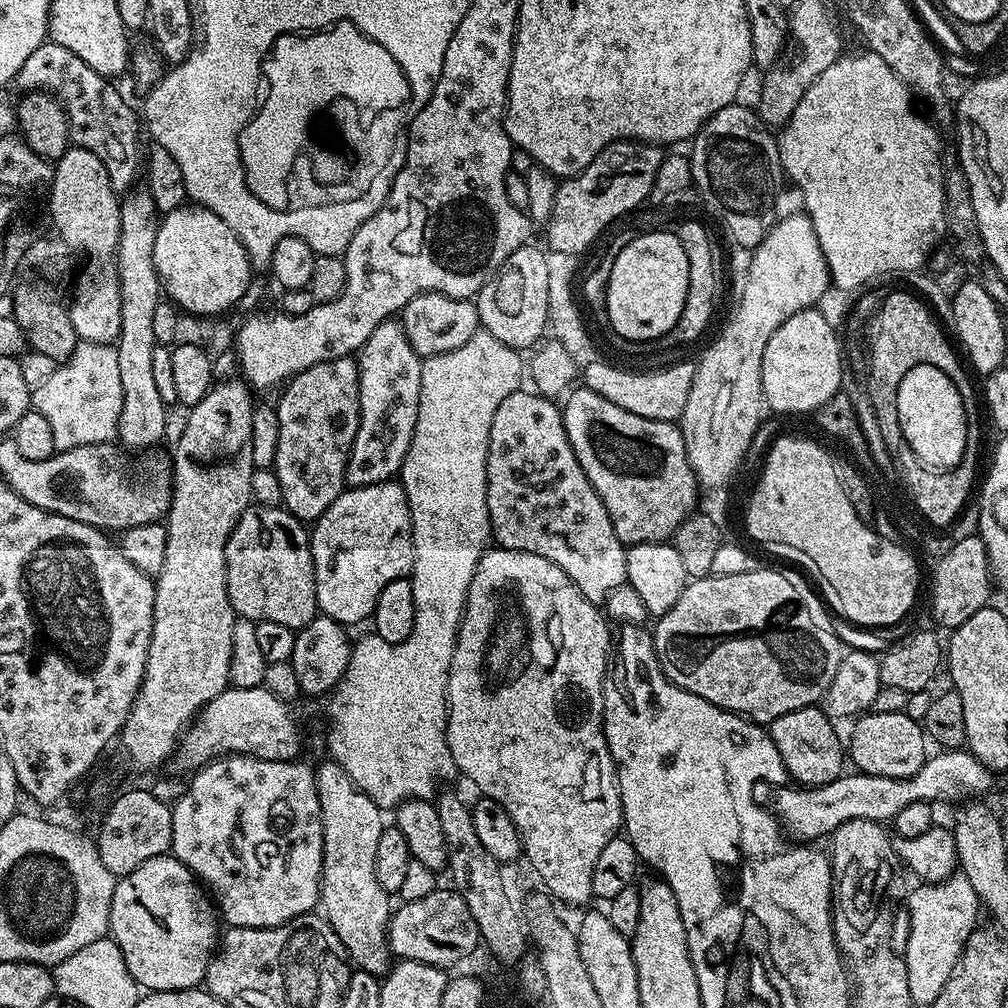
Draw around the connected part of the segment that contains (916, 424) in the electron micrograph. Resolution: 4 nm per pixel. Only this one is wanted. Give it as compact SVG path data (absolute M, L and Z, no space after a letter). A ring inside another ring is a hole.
M926 364L910 369L898 388L897 410L903 443L910 446L925 467L947 470L958 466L965 450L968 449L968 411L964 408L962 394L958 394L958 386L954 386L954 382L950 382L950 378L942 370L938 370L936 365Z

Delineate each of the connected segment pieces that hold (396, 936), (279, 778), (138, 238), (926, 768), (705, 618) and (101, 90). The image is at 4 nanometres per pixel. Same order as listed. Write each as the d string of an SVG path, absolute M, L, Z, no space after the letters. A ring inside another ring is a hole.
M437 887L436 891L426 894L426 898L410 900L399 905L388 922L388 947L393 957L400 960L417 960L423 964L433 964L435 968L451 969L451 964L464 960L477 947L481 947L480 931L474 922L474 914L466 907L466 902L455 890Z
M221 756L209 760L195 773L193 780L187 781L182 798L171 805L172 809L172 846L171 855L181 860L192 871L197 880L206 885L219 915L225 925L233 928L273 928L290 922L299 916L305 916L320 903L320 875L322 874L322 814L320 813L320 795L316 789L316 773L313 765L300 764L295 760L263 760L253 756Z
M136 186L120 200L120 233L116 247L116 277L120 291L120 309L122 310L122 326L114 347L118 354L118 371L122 378L122 414L118 418L116 435L119 443L128 448L152 448L164 436L168 428L169 409L158 395L153 373L154 350L158 346L154 338L154 310L162 303L162 285L160 276L154 266L154 242L160 229L161 217L154 206L154 198L150 198L150 190L146 186Z
M940 750L937 756L929 755L924 764L912 776L906 778L886 778L885 776L875 776L872 772L855 774L848 776L842 774L834 782L819 786L776 786L768 793L757 791L755 797L757 802L766 805L769 812L780 822L780 827L793 841L796 842L816 842L819 836L831 837L832 831L838 826L842 826L851 820L875 820L877 822L895 821L896 815L910 802L937 802L936 800L956 800L963 801L965 798L976 798L979 792L984 792L991 786L994 780L993 773L978 762L972 753L967 750Z
M759 566L750 573L742 574L726 574L725 576L704 576L701 580L692 580L684 585L684 593L678 598L678 602L674 602L674 606L670 606L670 610L664 616L659 617L655 621L656 628L652 632L652 641L656 643L656 653L658 654L658 662L662 666L662 670L666 674L666 678L671 684L677 684L679 688L685 688L690 690L690 694L698 694L698 698L706 698L706 702L710 702L714 706L724 708L727 712L735 712L736 715L745 717L761 726L770 726L778 718L782 718L782 714L790 714L794 710L802 710L803 708L813 707L817 702L820 702L824 697L824 692L834 681L834 676L838 674L839 662L842 655L842 647L840 648L840 640L832 633L832 628L828 625L828 616L824 613L825 605L822 603L821 597L816 597L810 589L804 584L799 584L796 580L791 580L784 572L779 572L776 568L765 568L765 566Z
M45 42L22 62L22 70L18 70L14 81L15 87L20 87L21 93L51 92L61 104L64 105L64 113L68 115L68 135L71 143L78 148L90 150L97 158L102 158L102 166L106 166L106 174L110 178L110 186L118 194L124 194L137 183L136 167L142 164L142 148L140 152L140 132L142 136L142 120L130 105L124 101L124 96L115 88L109 77L98 74L74 54L74 50L66 50L66 46L58 46L51 42Z

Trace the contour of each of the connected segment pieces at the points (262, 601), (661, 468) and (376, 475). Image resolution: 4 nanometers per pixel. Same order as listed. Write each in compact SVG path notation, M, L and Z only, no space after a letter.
M250 506L240 515L226 542L226 590L232 608L245 620L282 622L282 626L302 629L318 614L309 529L283 507L256 507Z
M583 386L569 391L567 396L568 401L562 404L562 411L570 446L586 478L590 478L590 486L594 486L598 498L602 498L602 506L606 506L606 514L610 514L610 522L618 538L625 546L667 541L676 527L687 516L693 515L695 508L692 507L698 493L698 481L686 458L684 435L679 427L671 420L651 420L630 414L630 410L622 410L622 406L606 402L602 394L594 394L594 390Z
M396 318L381 322L378 330L366 338L356 365L360 383L360 421L347 460L350 488L391 481L399 473L414 434L422 386L422 358L414 346L410 346L404 325Z

